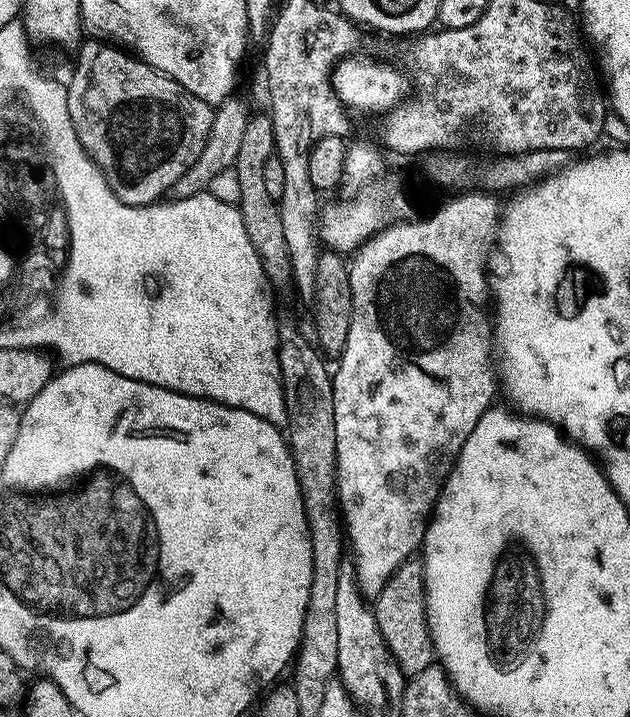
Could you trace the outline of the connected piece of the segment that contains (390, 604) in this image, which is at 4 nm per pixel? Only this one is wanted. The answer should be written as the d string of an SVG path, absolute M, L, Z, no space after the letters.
M410 559L394 570L390 582L386 582L374 598L374 611L378 630L382 630L382 638L405 677L417 676L422 674L422 670L433 667L434 653L426 618L424 566L419 559Z

